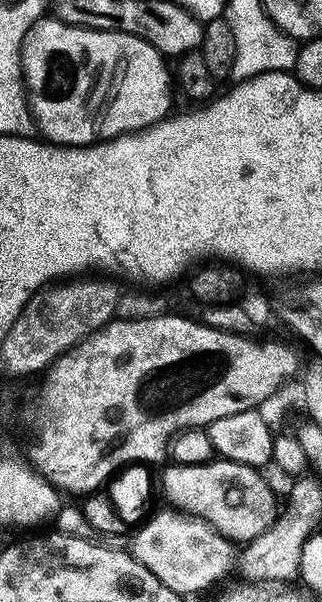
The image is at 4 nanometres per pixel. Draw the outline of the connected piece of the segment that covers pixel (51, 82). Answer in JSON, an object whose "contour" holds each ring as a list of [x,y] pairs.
{"contour":[[[49,16],[35,23],[25,37],[25,48],[21,52],[21,65],[25,72],[25,88],[29,96],[29,108],[33,112],[33,121],[36,129],[41,130],[40,137],[54,146],[97,146],[100,142],[110,142],[121,138],[125,134],[137,134],[140,130],[148,130],[170,117],[173,106],[173,90],[175,94],[175,78],[171,73],[170,63],[165,55],[161,54],[151,44],[139,40],[135,36],[103,32],[102,30],[84,30],[78,26],[69,26],[66,22],[59,22]]]}

